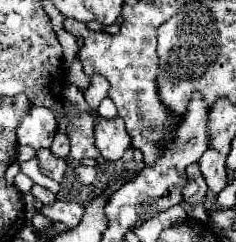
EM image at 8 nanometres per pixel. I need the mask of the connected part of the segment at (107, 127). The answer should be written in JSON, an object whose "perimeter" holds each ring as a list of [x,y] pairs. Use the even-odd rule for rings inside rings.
{"perimeter":[[[92,116],[94,118],[94,138],[96,148],[106,160],[120,160],[124,150],[130,148],[130,136],[126,134],[126,128],[122,126],[122,120],[116,116],[112,120]]]}

